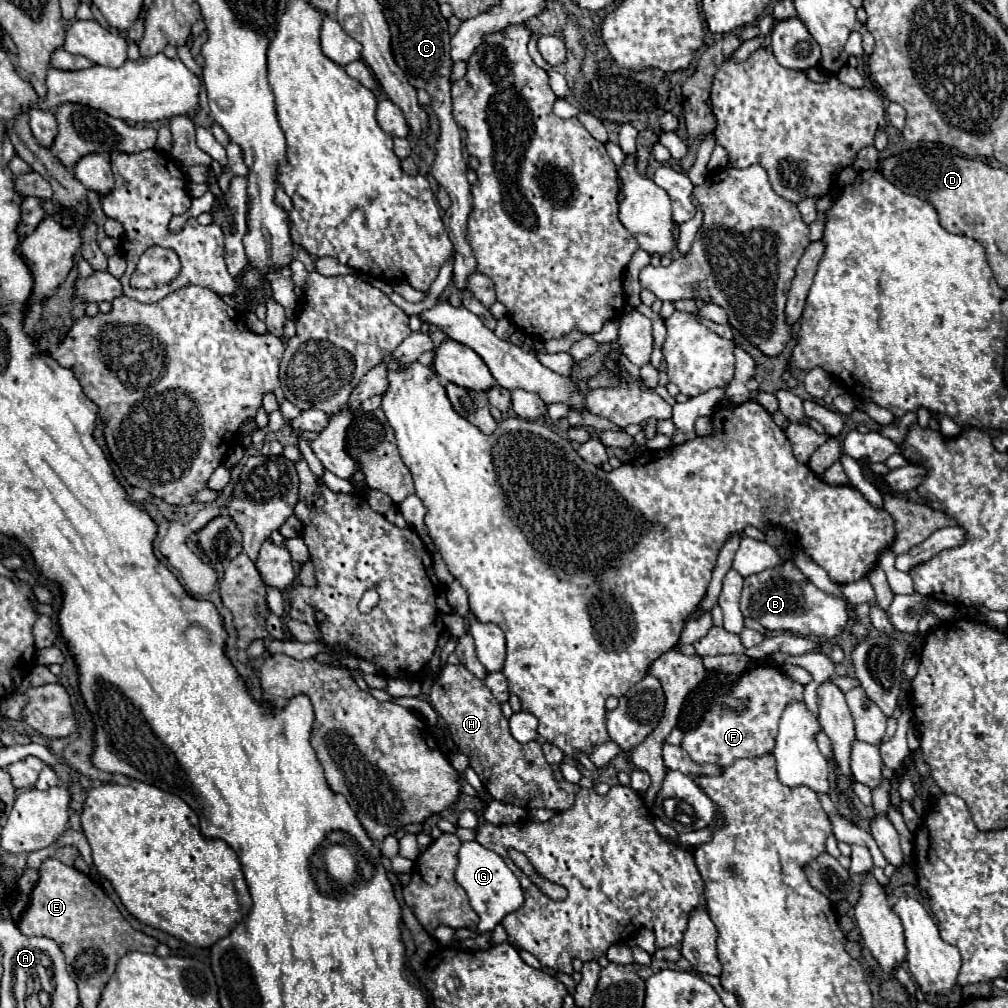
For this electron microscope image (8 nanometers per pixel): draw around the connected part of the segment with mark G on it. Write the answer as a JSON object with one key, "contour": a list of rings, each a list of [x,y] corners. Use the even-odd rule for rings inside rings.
{"contour":[[[476,840],[462,842],[462,846],[458,850],[458,860],[460,862],[456,868],[456,882],[466,890],[472,908],[480,916],[478,934],[486,932],[486,928],[494,930],[494,918],[496,918],[496,926],[498,926],[504,916],[516,912],[524,904],[524,892],[522,892],[518,878],[514,876],[514,872],[506,866],[506,862],[496,852],[480,846]],[[482,916],[488,916],[488,920],[484,920]]]}

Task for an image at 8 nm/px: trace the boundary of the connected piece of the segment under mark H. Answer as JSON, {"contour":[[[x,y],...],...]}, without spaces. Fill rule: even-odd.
{"contour":[[[446,664],[440,670],[432,684],[430,704],[446,720],[456,748],[470,758],[470,768],[478,774],[494,800],[522,808],[550,808],[556,812],[574,806],[580,786],[572,782],[560,784],[554,778],[552,766],[546,762],[538,742],[520,744],[512,738],[508,720],[500,710],[500,702],[496,702],[484,682],[462,664]]]}

